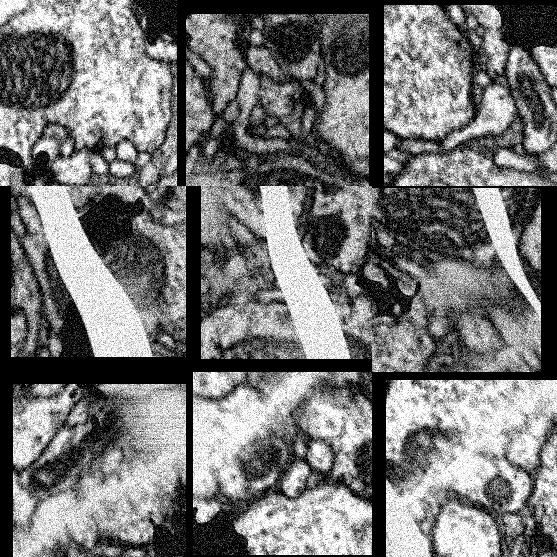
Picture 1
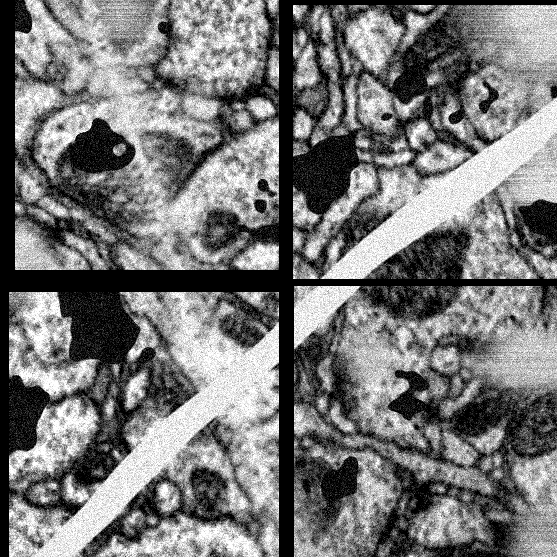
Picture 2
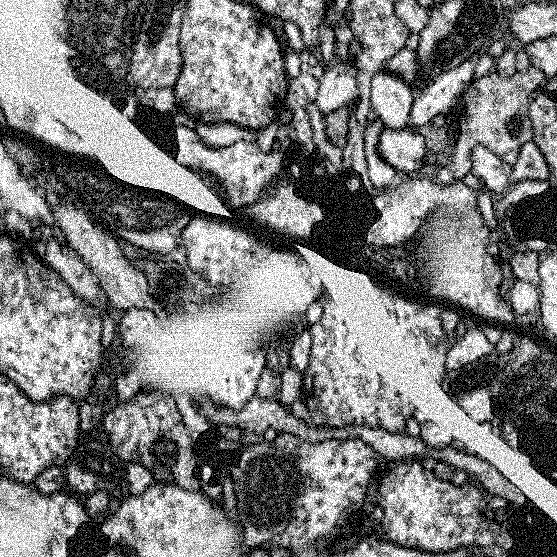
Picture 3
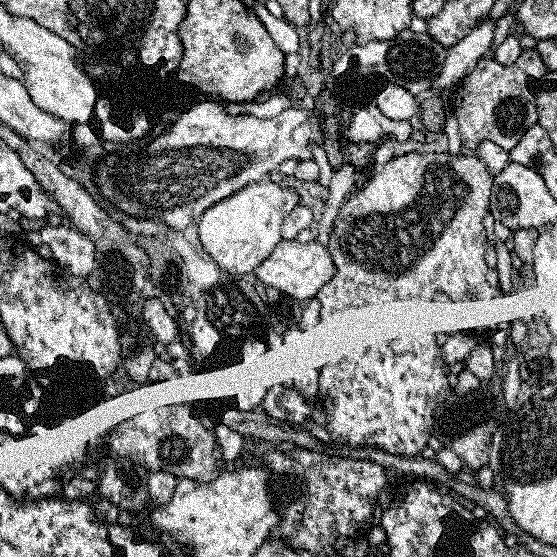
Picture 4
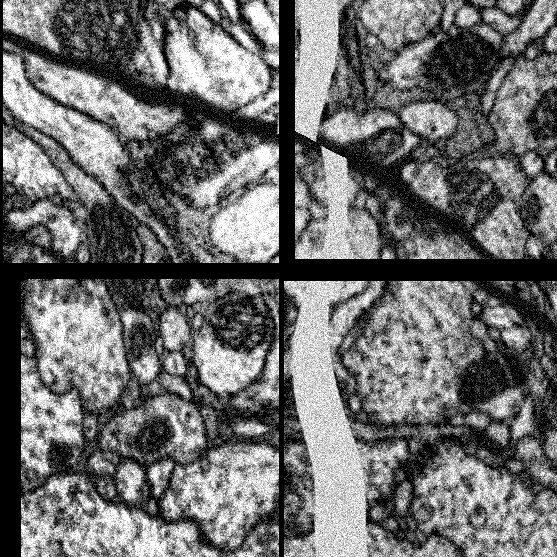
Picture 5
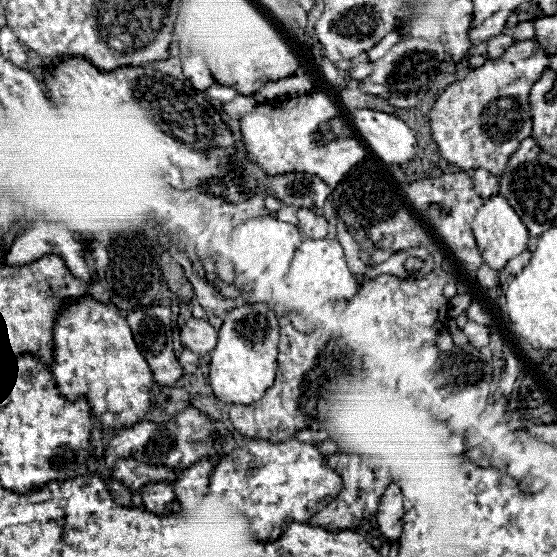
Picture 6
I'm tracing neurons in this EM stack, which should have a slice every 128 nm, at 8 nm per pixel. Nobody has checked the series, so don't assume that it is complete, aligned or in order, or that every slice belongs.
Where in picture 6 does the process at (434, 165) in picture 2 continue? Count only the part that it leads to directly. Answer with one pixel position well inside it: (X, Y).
(481, 121)

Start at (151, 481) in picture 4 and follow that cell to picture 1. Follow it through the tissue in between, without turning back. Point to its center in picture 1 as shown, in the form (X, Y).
(321, 456)

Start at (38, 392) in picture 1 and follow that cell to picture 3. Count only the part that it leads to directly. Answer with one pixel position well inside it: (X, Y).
(415, 18)

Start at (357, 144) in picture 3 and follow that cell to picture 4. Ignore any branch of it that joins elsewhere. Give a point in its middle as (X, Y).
(344, 179)

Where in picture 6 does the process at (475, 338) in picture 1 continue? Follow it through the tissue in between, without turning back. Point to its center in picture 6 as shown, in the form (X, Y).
(197, 334)

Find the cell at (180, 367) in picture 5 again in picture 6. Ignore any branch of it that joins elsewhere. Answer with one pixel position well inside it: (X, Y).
(189, 361)

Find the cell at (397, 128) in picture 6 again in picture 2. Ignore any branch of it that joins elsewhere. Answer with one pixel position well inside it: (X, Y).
(371, 35)

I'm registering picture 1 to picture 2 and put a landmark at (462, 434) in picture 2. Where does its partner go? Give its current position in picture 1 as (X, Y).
(278, 55)

